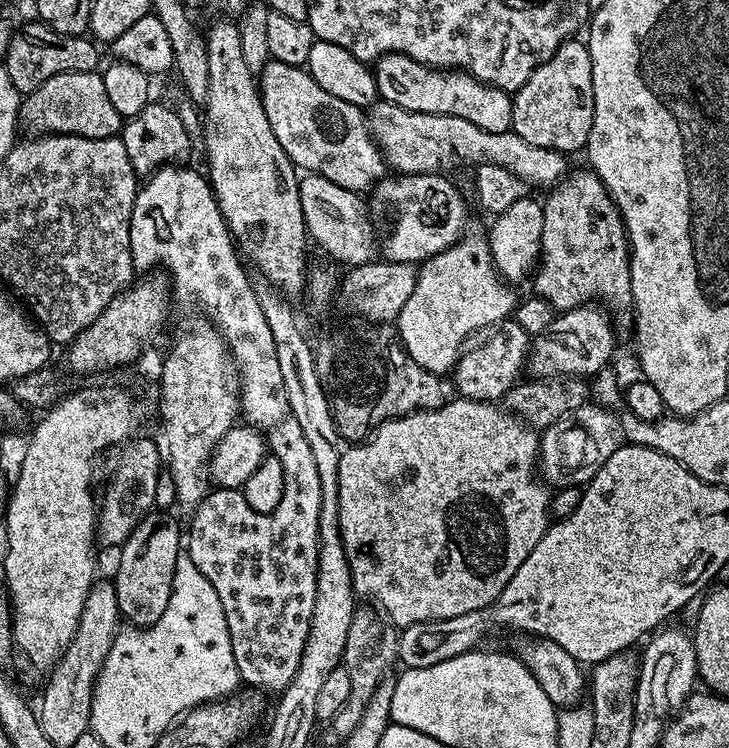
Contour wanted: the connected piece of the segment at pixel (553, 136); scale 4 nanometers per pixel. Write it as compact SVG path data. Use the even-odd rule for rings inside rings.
M569 38L512 96L512 131L530 146L571 154L587 145L593 122L594 82L588 45L583 39Z

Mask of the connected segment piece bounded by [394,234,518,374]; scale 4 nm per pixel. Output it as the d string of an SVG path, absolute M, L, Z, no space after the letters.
M465 235L457 240L454 246L434 254L419 265L413 293L394 321L400 343L404 345L410 358L414 358L414 362L418 362L418 366L422 366L427 372L451 373L462 355L464 339L471 332L476 332L479 328L491 329L493 326L499 326L515 313L518 296L507 287L511 288L496 271L487 239L483 235Z

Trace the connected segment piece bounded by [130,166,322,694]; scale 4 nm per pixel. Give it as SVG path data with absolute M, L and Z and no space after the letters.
M188 166L157 168L139 185L130 214L132 266L140 274L153 270L167 272L171 291L180 295L186 303L197 304L204 311L201 313L219 330L242 377L240 412L243 419L264 434L267 447L284 467L282 502L278 502L272 512L259 512L247 506L216 508L215 495L209 494L196 505L191 513L192 525L186 528L186 555L194 562L194 566L198 566L198 570L202 570L202 574L206 574L206 582L214 586L222 602L226 626L230 630L230 642L234 646L234 662L240 671L241 681L245 685L253 684L256 688L265 688L268 692L279 694L286 686L290 686L302 662L314 614L314 598L318 590L318 514L322 510L322 481L318 478L318 466L314 463L310 446L306 442L306 434L302 434L302 426L298 426L298 418L294 418L290 402L286 398L282 366L278 366L270 322L266 322L266 314L262 314L257 289L252 289L252 284L248 281L245 261L224 221L210 180L203 171L195 172L192 168L184 167Z

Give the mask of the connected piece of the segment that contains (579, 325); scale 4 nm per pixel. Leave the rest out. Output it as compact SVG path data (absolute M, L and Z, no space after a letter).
M589 302L579 308L567 309L553 319L547 332L540 333L530 344L530 372L536 378L567 376L591 378L609 367L608 359L616 348L616 332L608 321L609 313L603 307Z

